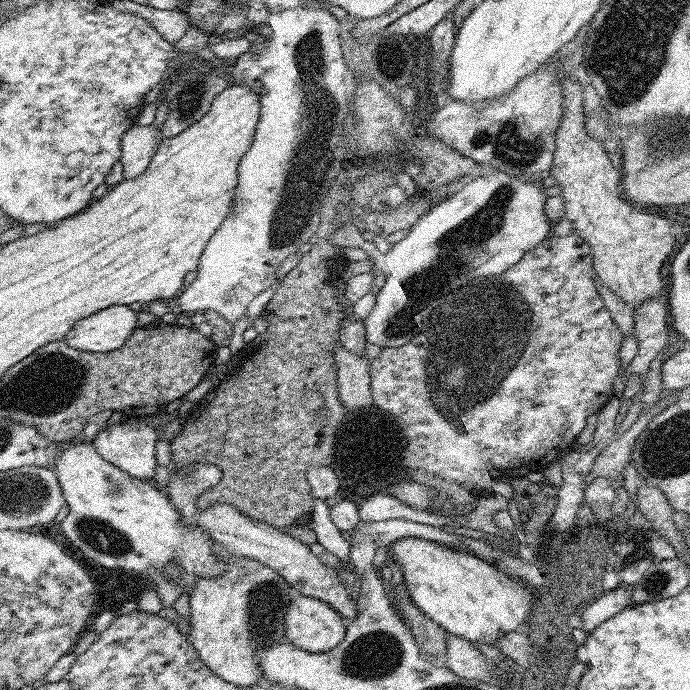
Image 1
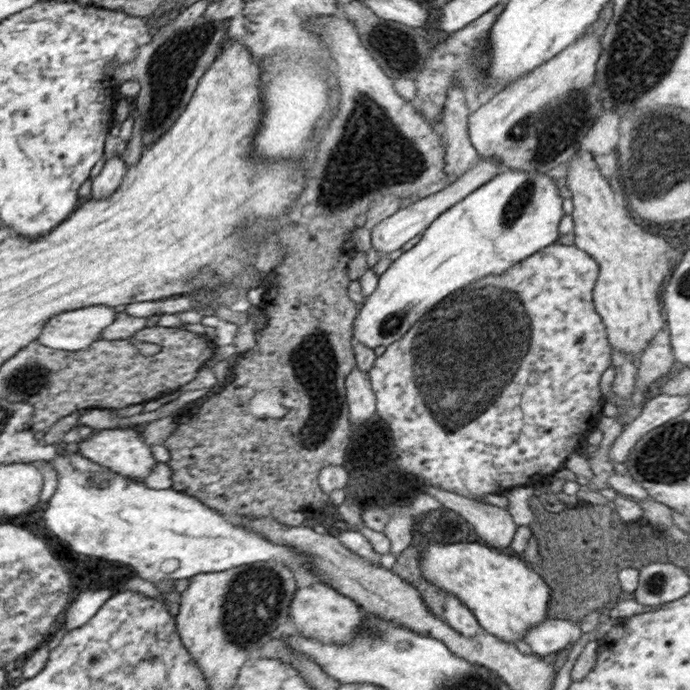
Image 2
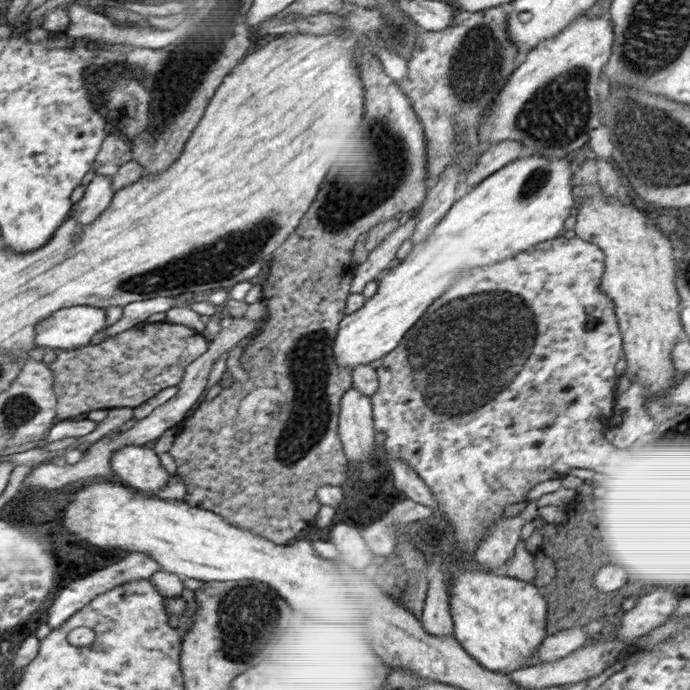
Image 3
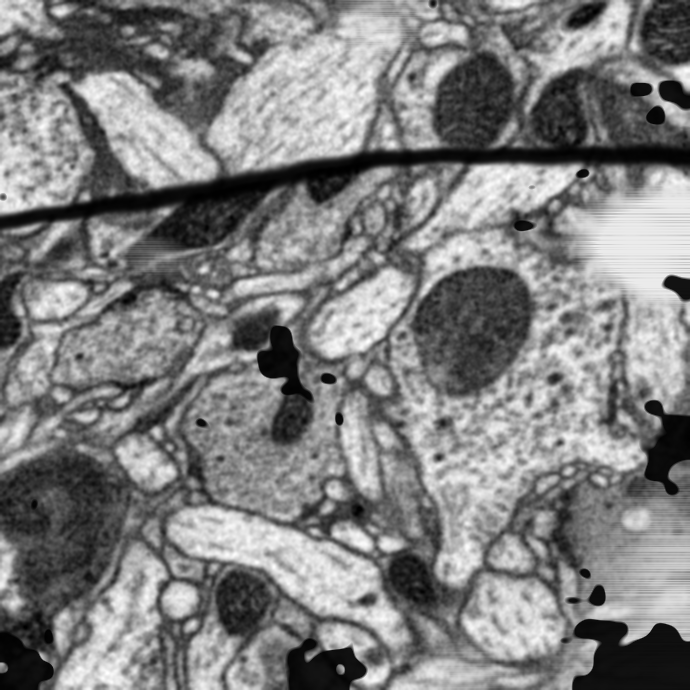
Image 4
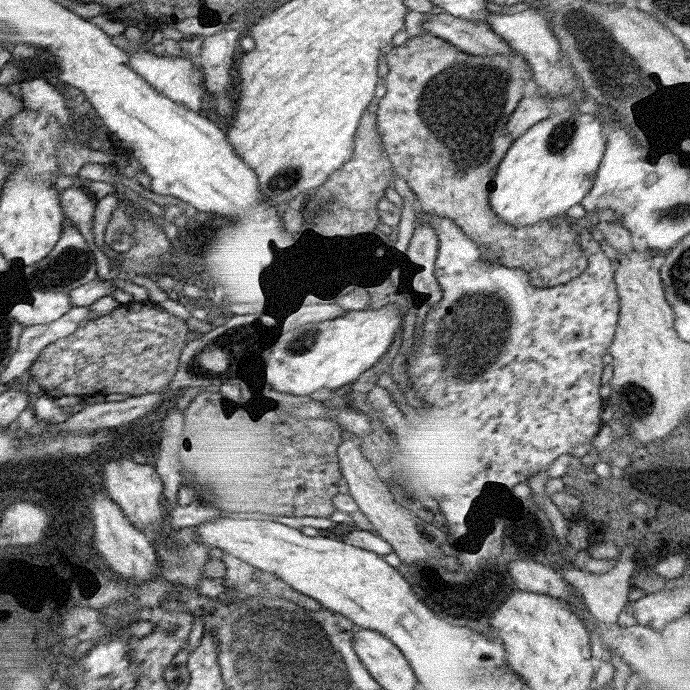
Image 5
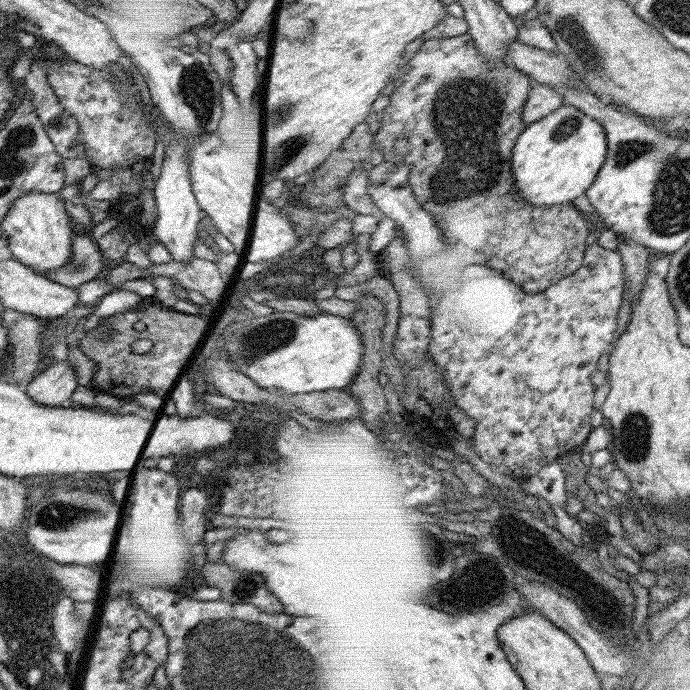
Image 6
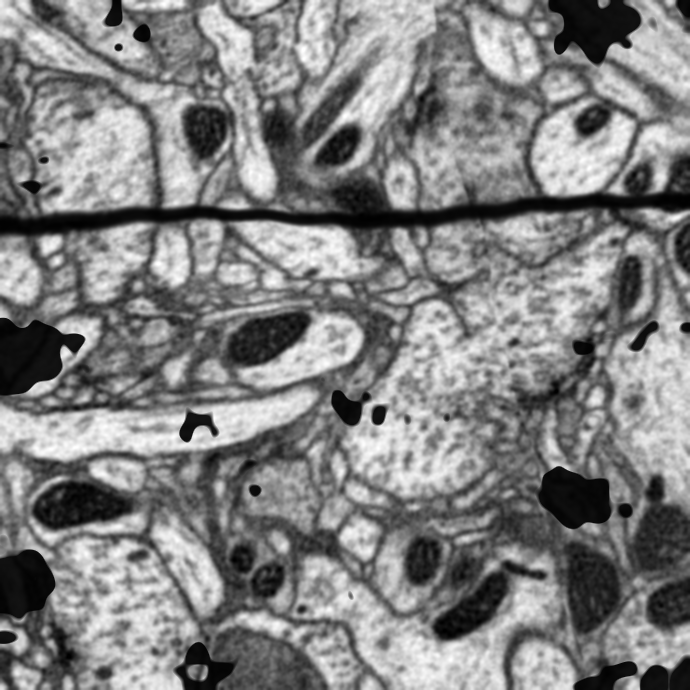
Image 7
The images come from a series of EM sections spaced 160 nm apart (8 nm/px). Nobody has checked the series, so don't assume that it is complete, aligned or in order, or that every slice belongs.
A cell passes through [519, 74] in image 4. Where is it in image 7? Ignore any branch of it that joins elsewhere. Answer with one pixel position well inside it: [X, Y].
[474, 137]

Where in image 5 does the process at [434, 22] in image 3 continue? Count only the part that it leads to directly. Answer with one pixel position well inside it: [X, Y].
[476, 39]

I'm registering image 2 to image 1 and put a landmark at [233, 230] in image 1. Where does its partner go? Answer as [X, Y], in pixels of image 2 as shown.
[225, 233]

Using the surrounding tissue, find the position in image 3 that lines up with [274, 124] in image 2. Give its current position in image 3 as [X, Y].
[290, 138]

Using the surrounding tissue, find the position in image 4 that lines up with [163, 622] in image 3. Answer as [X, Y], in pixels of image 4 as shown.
[171, 619]

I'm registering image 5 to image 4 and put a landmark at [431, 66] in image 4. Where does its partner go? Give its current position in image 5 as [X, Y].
[416, 55]

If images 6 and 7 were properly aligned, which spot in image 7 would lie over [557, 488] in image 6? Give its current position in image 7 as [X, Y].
[550, 439]

